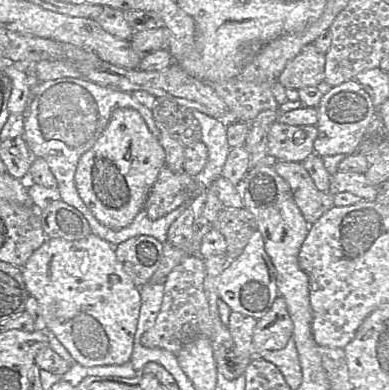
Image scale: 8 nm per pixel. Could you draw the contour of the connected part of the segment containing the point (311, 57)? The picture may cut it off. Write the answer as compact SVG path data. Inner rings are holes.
M308 44L287 63L277 81L285 89L317 87L324 81L324 66L325 55L313 44Z

